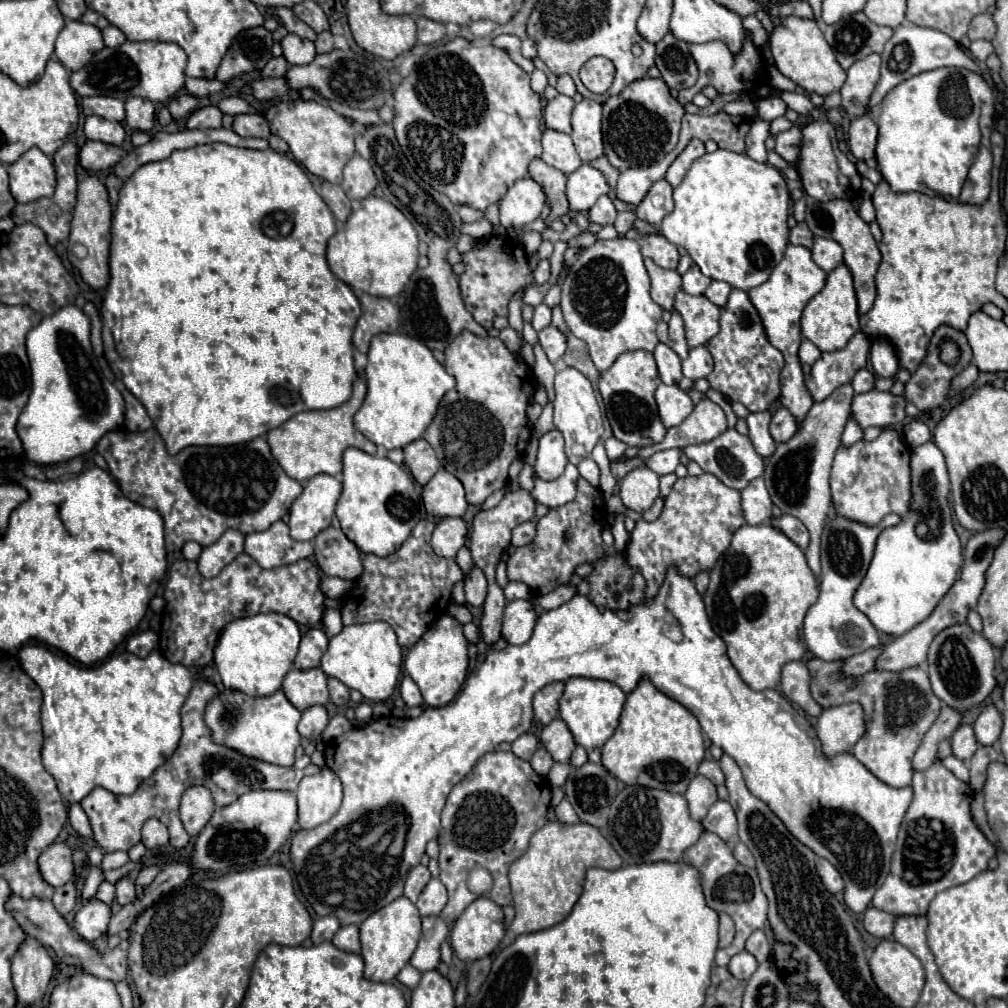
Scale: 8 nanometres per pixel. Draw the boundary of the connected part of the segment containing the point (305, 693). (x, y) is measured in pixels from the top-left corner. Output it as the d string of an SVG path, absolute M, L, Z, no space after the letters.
M294 667L284 677L282 691L296 709L308 709L310 705L326 705L330 701L326 681L326 673L318 667L306 671Z

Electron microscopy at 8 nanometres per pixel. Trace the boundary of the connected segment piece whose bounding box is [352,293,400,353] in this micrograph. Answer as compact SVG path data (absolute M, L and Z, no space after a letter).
M360 295L362 315L354 327L354 347L360 353L368 351L370 339L378 333L396 333L400 325L400 309L382 297Z

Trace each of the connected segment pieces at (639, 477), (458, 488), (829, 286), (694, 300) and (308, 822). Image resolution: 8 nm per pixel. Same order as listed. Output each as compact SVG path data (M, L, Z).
M648 467L632 469L622 481L620 481L620 497L622 503L632 511L646 511L652 507L652 503L660 495L660 477L652 473Z
M440 469L422 491L424 507L434 517L462 517L466 513L466 497L462 483L446 469Z
M840 265L832 273L828 273L824 289L808 301L800 323L802 323L802 335L808 341L812 341L820 351L844 349L844 345L852 339L852 335L860 331L858 299L852 283L852 273L846 265Z
M678 291L674 309L680 311L680 315L684 317L686 339L690 349L706 345L720 331L720 309L714 303L710 303L704 295L694 297L684 291Z
M328 767L320 773L304 777L296 791L298 797L298 825L314 829L326 823L342 803L342 783Z

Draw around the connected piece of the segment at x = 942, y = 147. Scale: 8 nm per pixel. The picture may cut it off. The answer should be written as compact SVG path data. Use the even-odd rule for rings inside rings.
M944 67L924 71L896 85L884 97L884 101L868 113L874 122L878 122L877 167L892 191L920 192L930 196L940 193L944 197L956 197L958 203L982 205L990 193L990 131L994 129L997 120L993 118L997 115L995 103L996 96L986 79L968 69ZM982 109L983 117L980 116Z

